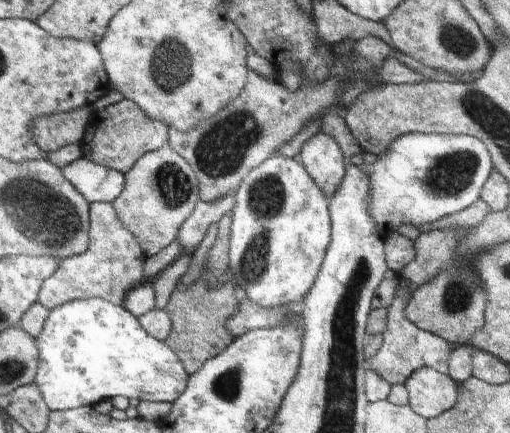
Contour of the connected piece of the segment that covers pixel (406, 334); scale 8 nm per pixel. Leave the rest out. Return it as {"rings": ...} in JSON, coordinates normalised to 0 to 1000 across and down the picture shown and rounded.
{"rings":[[[786,642],[778,681],[767,707],[759,714],[761,737],[757,760],[751,769],[751,797],[731,824],[718,829],[724,855],[751,871],[763,887],[794,887],[794,880],[822,852],[829,848],[853,852],[867,866],[878,866],[880,820],[884,820],[882,797],[867,781],[855,778],[849,769],[839,769],[820,760],[794,732],[794,709],[808,686],[802,667],[802,649]]]}

